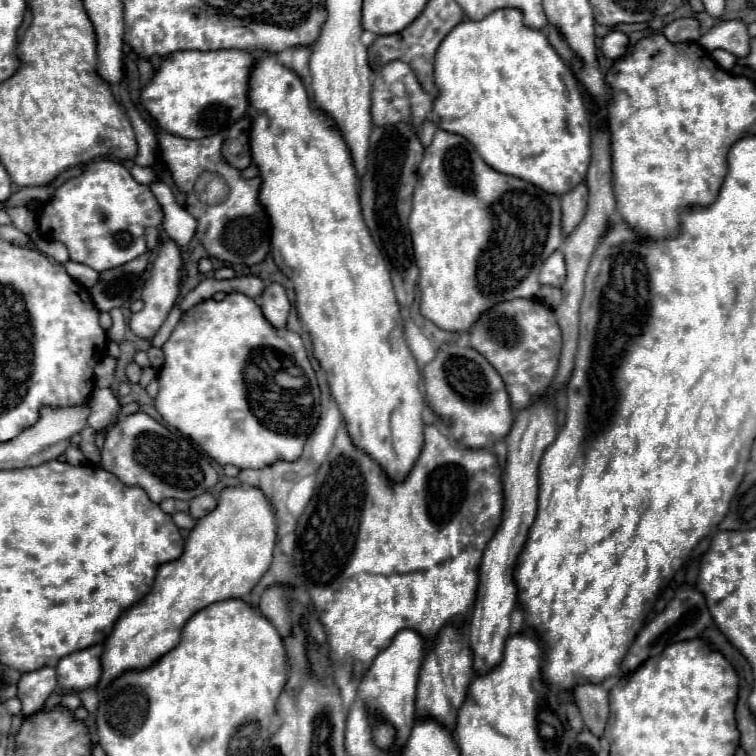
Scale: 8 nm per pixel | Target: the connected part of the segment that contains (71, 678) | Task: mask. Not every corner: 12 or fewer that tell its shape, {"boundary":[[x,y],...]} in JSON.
{"boundary":[[104,644],[58,662],[58,688],[84,690],[102,676]]}

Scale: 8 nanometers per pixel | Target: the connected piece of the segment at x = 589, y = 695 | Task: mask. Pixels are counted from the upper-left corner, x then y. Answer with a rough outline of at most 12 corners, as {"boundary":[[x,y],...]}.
{"boundary":[[578,684],[572,692],[586,728],[602,736],[608,690]]}

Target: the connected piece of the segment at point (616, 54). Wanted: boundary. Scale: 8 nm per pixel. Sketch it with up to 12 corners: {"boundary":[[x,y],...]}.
{"boundary":[[608,32],[602,38],[602,54],[618,60],[628,52],[624,32]]}

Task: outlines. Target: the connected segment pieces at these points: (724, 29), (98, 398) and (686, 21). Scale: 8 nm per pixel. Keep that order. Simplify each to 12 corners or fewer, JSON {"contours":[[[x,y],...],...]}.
{"contours":[[[722,20],[698,42],[738,58],[750,50],[746,24]],[[94,390],[88,426],[100,430],[118,420],[120,404],[112,390]],[[678,18],[664,28],[670,42],[696,42],[696,18]]]}

